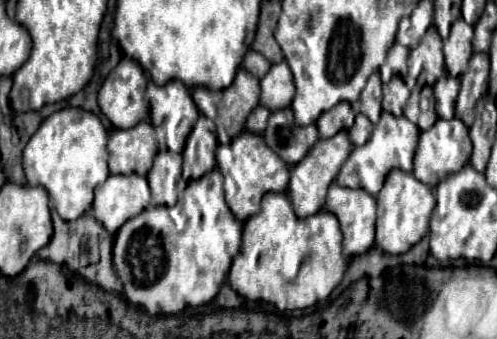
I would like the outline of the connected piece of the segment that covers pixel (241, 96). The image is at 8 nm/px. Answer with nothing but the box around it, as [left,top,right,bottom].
[193,69,259,144]

